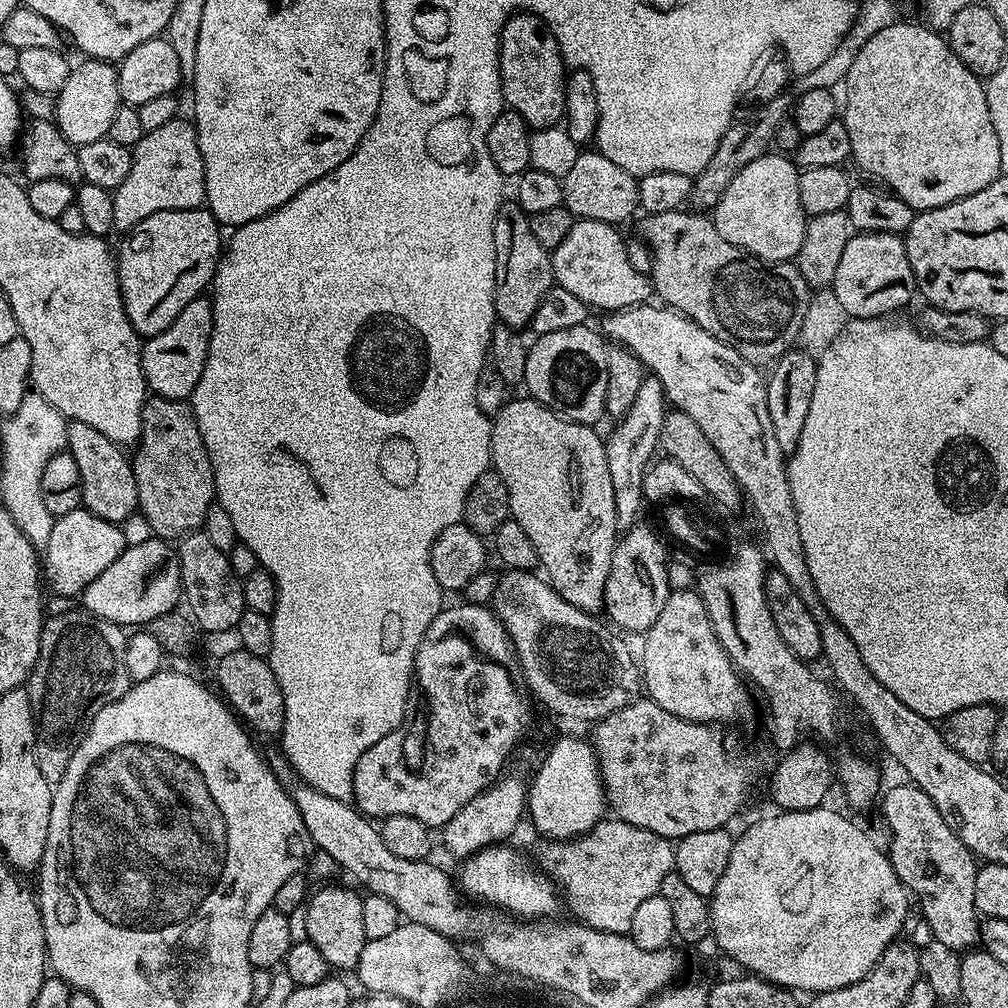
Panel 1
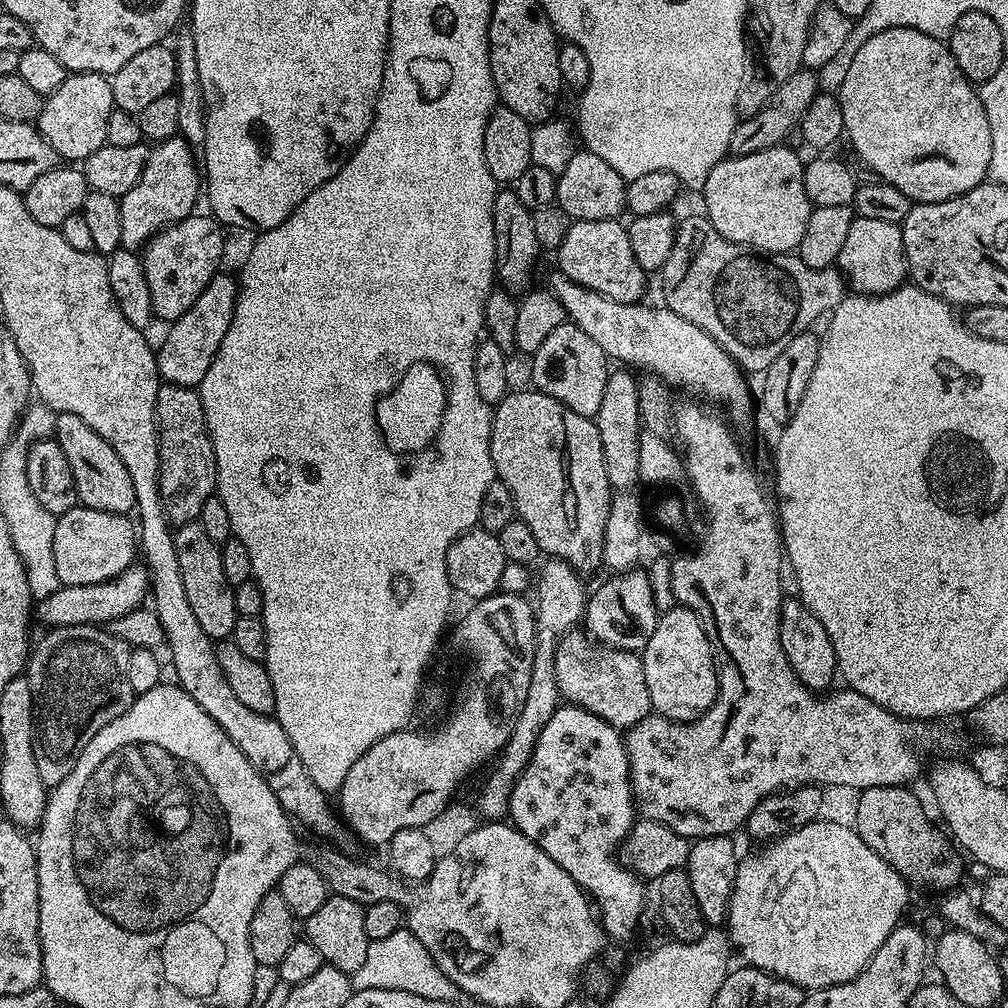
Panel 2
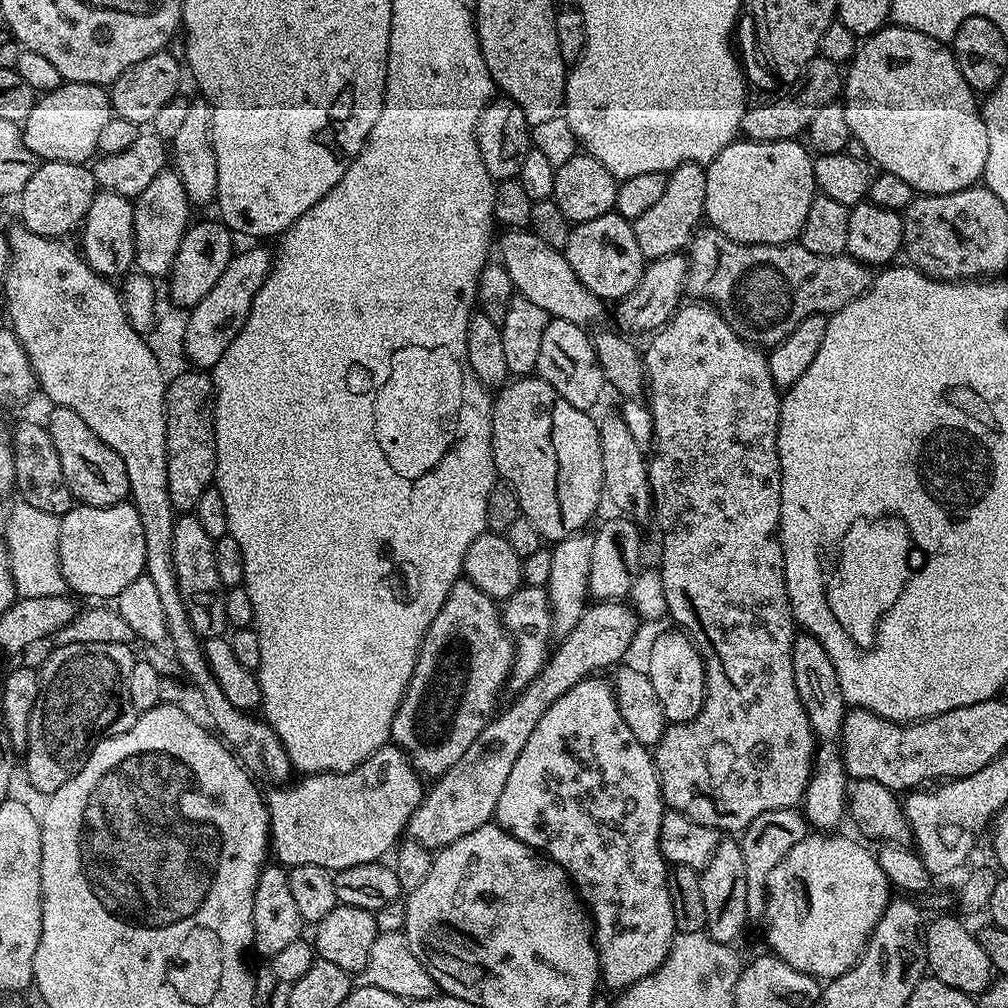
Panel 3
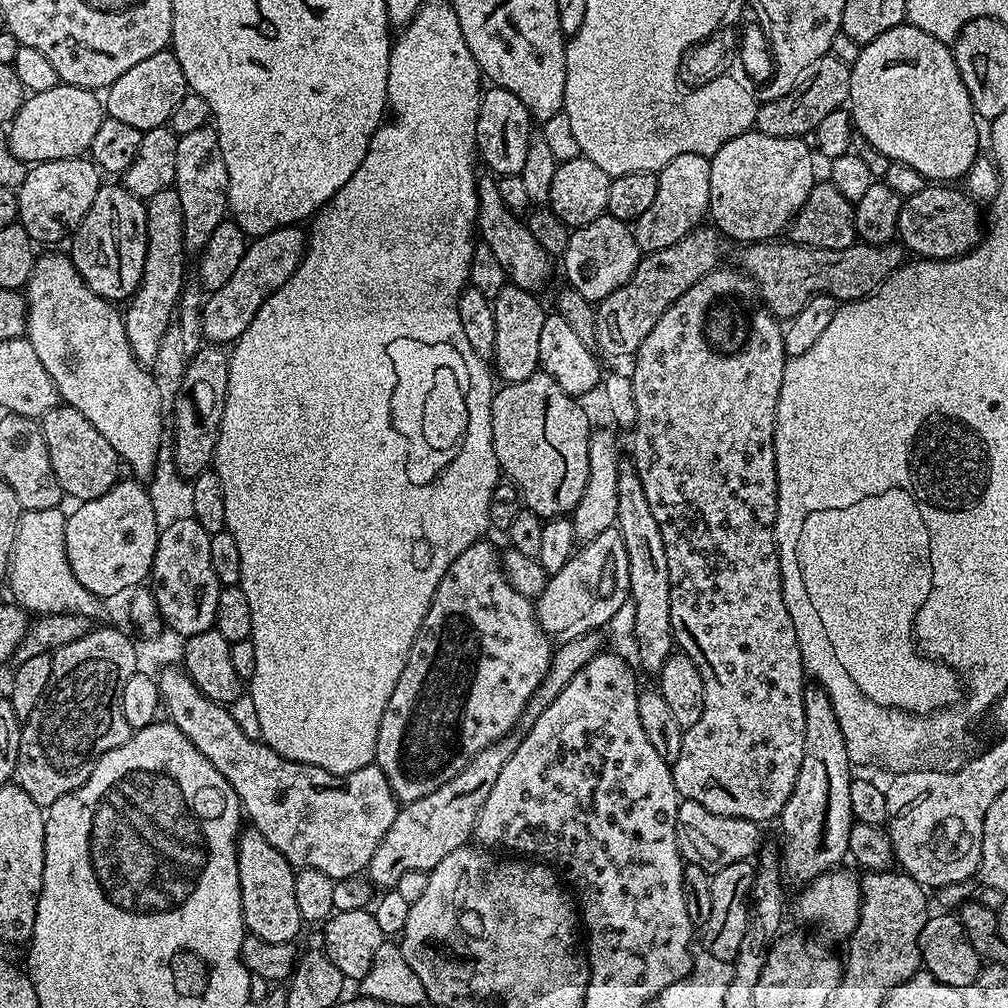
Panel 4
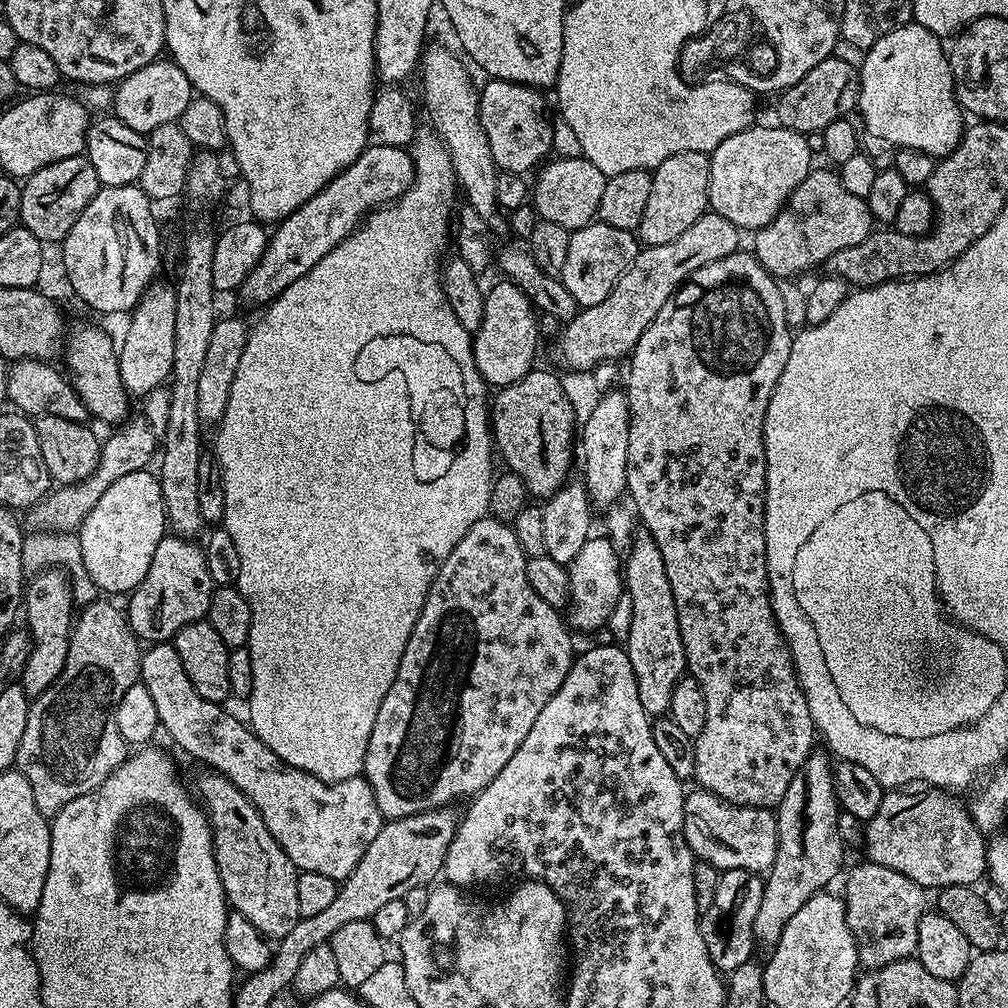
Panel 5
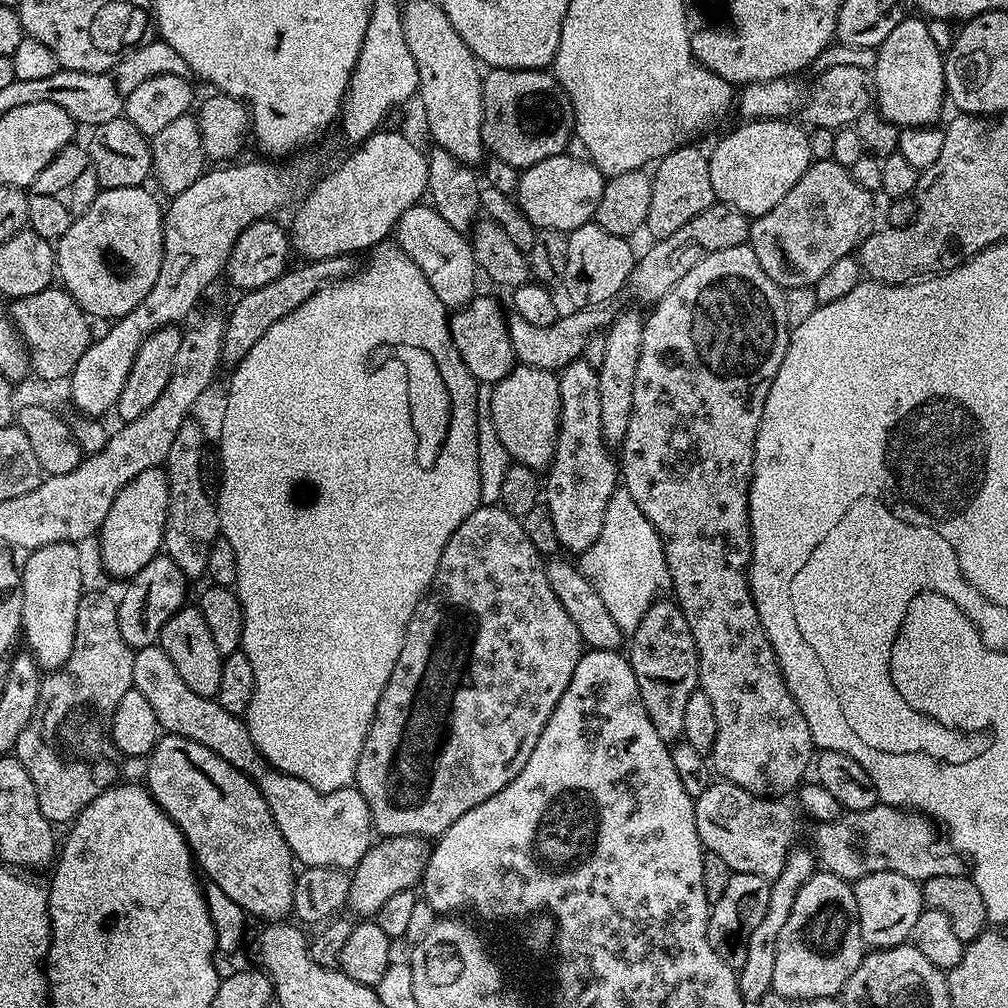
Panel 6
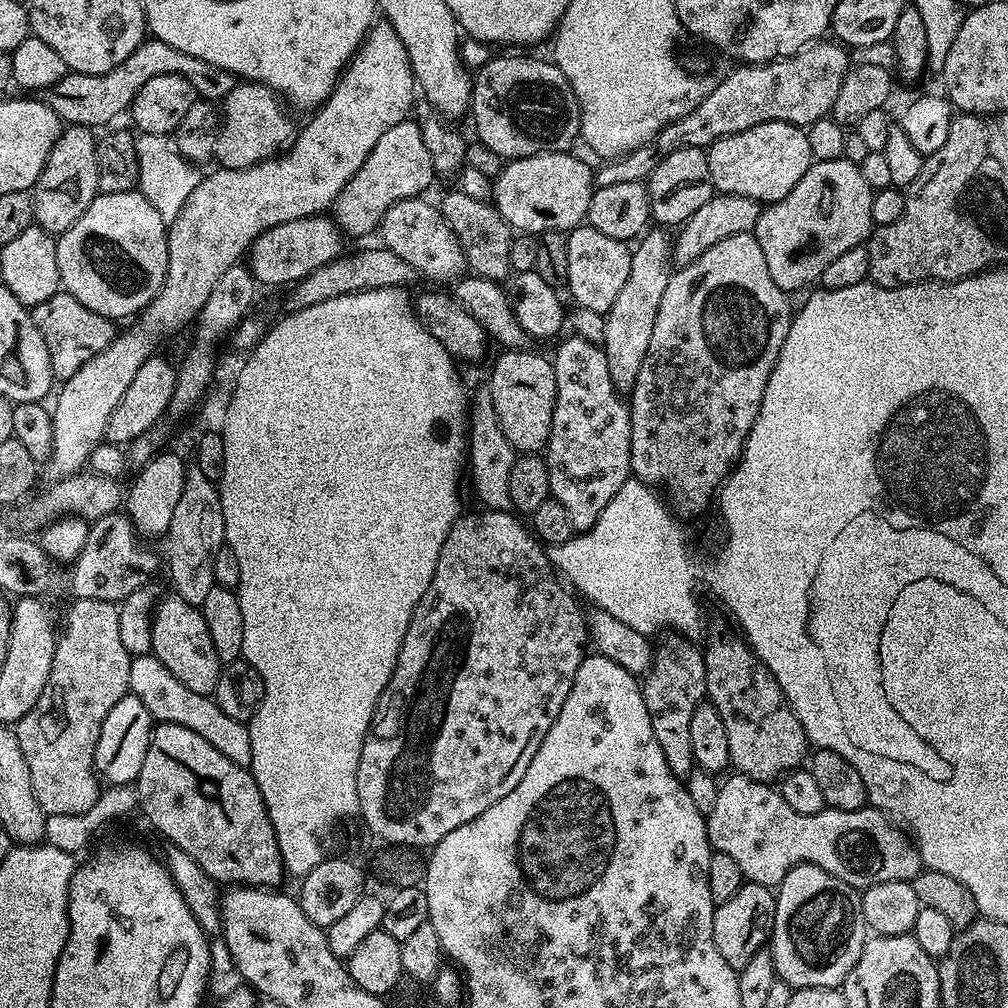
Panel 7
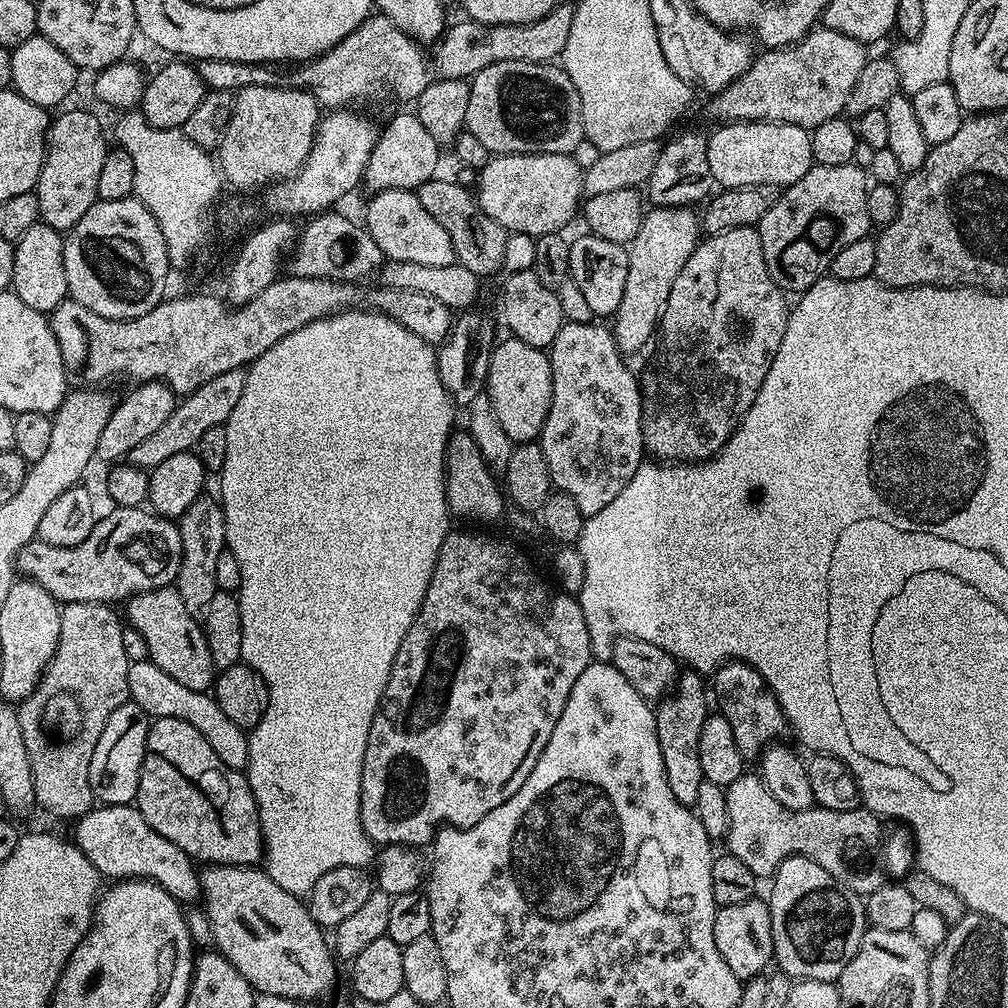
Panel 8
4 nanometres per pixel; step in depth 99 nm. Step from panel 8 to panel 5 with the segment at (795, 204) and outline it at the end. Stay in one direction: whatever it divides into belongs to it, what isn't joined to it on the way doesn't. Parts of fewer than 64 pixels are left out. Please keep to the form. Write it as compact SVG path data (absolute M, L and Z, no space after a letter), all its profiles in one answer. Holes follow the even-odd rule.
M813 167L808 176L802 178L800 185L792 191L792 197L786 201L783 210L765 228L755 229L753 236L756 237L752 240L751 251L769 276L796 276L799 272L808 272L811 268L818 267L819 264L820 267L827 265L828 259L838 254L838 250L850 250L850 246L858 246L858 242L872 235L874 221L868 209L868 201L858 198L858 194L850 194L850 190L842 186L839 171L828 168Z

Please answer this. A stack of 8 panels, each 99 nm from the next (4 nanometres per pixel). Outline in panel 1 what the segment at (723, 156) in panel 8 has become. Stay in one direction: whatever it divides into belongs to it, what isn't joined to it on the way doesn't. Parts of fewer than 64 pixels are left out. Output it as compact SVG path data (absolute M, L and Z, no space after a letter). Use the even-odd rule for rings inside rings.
M765 154L754 158L754 162L750 162L750 166L742 166L742 170L738 170L738 174L734 174L730 186L726 186L722 198L716 203L715 208L711 209L712 225L716 227L718 234L722 234L722 238L726 238L726 242L744 249L759 260L765 262L791 261L802 246L806 223L802 198L798 198L800 174L801 169L787 155Z

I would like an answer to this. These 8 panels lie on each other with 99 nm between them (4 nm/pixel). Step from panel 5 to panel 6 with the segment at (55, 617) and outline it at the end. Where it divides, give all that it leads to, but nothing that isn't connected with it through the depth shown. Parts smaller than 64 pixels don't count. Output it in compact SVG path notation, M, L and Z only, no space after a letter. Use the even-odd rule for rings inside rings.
M54 542L52 545L29 551L26 556L28 561L22 564L20 573L21 590L24 595L21 616L22 640L28 643L27 651L36 659L37 666L44 674L57 672L74 650L74 634L78 626L78 602L84 597L86 591L84 560L80 557L79 550L75 543Z

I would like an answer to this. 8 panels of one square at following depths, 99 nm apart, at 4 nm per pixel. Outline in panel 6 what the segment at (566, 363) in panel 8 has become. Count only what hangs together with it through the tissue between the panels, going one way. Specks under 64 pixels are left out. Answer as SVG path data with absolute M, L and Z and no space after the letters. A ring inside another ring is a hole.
M581 358L570 362L562 369L560 378L560 429L556 435L554 458L546 469L546 479L542 484L542 500L550 518L554 518L554 531L558 533L558 542L565 553L585 552L598 534L602 534L602 522L606 522L606 506L610 498L618 491L618 460L613 449L602 434L602 402L598 402L598 371Z

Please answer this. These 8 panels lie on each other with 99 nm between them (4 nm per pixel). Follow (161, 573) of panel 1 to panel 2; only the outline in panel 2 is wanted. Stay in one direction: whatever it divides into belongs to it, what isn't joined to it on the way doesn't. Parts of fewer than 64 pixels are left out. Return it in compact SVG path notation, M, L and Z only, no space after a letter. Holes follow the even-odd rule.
M134 562L122 574L112 580L98 582L90 586L60 587L57 592L50 594L50 598L35 601L34 616L40 619L45 629L74 626L75 624L107 625L109 620L117 620L122 614L130 614L141 607L150 596L150 577L148 569L143 563Z

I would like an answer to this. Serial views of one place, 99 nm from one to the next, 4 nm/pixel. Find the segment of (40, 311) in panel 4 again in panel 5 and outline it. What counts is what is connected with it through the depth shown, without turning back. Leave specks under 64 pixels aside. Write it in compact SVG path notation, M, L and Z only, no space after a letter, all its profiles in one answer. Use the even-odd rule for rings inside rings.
M76 328L70 332L62 348L62 361L73 387L82 398L89 417L97 416L111 426L119 425L129 415L130 397L122 384L117 345L114 340L112 344L111 338L100 328Z

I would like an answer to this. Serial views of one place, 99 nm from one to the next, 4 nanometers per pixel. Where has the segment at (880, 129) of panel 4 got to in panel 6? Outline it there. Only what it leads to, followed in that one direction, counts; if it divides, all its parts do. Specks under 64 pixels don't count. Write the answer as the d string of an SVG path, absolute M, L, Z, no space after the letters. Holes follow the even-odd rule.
M905 18L876 49L874 104L880 115L900 128L923 128L937 123L946 105L944 56L923 19Z

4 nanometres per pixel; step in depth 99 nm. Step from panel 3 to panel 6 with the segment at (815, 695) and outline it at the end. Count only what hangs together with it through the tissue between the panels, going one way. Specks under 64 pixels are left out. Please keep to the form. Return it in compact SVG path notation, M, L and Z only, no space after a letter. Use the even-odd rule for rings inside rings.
M793 847L786 858L786 866L776 880L771 881L770 906L766 906L766 914L762 922L750 934L750 942L746 949L746 962L742 962L736 974L738 990L742 994L745 1005L755 1006L762 994L772 991L774 982L774 961L778 955L778 934L782 934L782 926L786 926L786 918L790 918L790 910L794 906L794 898L798 898L798 890L802 890L805 882L817 871L818 861L813 849Z

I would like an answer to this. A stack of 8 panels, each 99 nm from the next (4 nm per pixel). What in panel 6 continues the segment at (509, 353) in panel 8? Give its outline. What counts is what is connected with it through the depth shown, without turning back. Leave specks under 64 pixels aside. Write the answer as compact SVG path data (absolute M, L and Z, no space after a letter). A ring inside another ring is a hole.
M525 364L512 369L512 373L502 378L493 388L493 422L498 437L509 451L511 459L517 464L524 464L527 468L537 470L547 469L554 458L556 449L556 435L560 429L560 378L557 373L547 372L541 368L531 368Z

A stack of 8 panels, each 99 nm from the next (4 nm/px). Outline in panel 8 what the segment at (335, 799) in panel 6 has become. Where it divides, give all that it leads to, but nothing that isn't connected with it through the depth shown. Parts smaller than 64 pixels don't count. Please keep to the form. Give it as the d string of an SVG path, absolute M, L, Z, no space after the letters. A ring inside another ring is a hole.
M134 660L128 666L128 695L131 703L137 704L143 712L147 712L152 718L178 718L182 722L190 722L206 742L210 742L214 754L226 762L226 766L247 769L248 766L248 742L245 729L234 726L230 718L218 706L215 695L208 692L195 692L175 678L170 678L166 670L162 670L151 660Z

